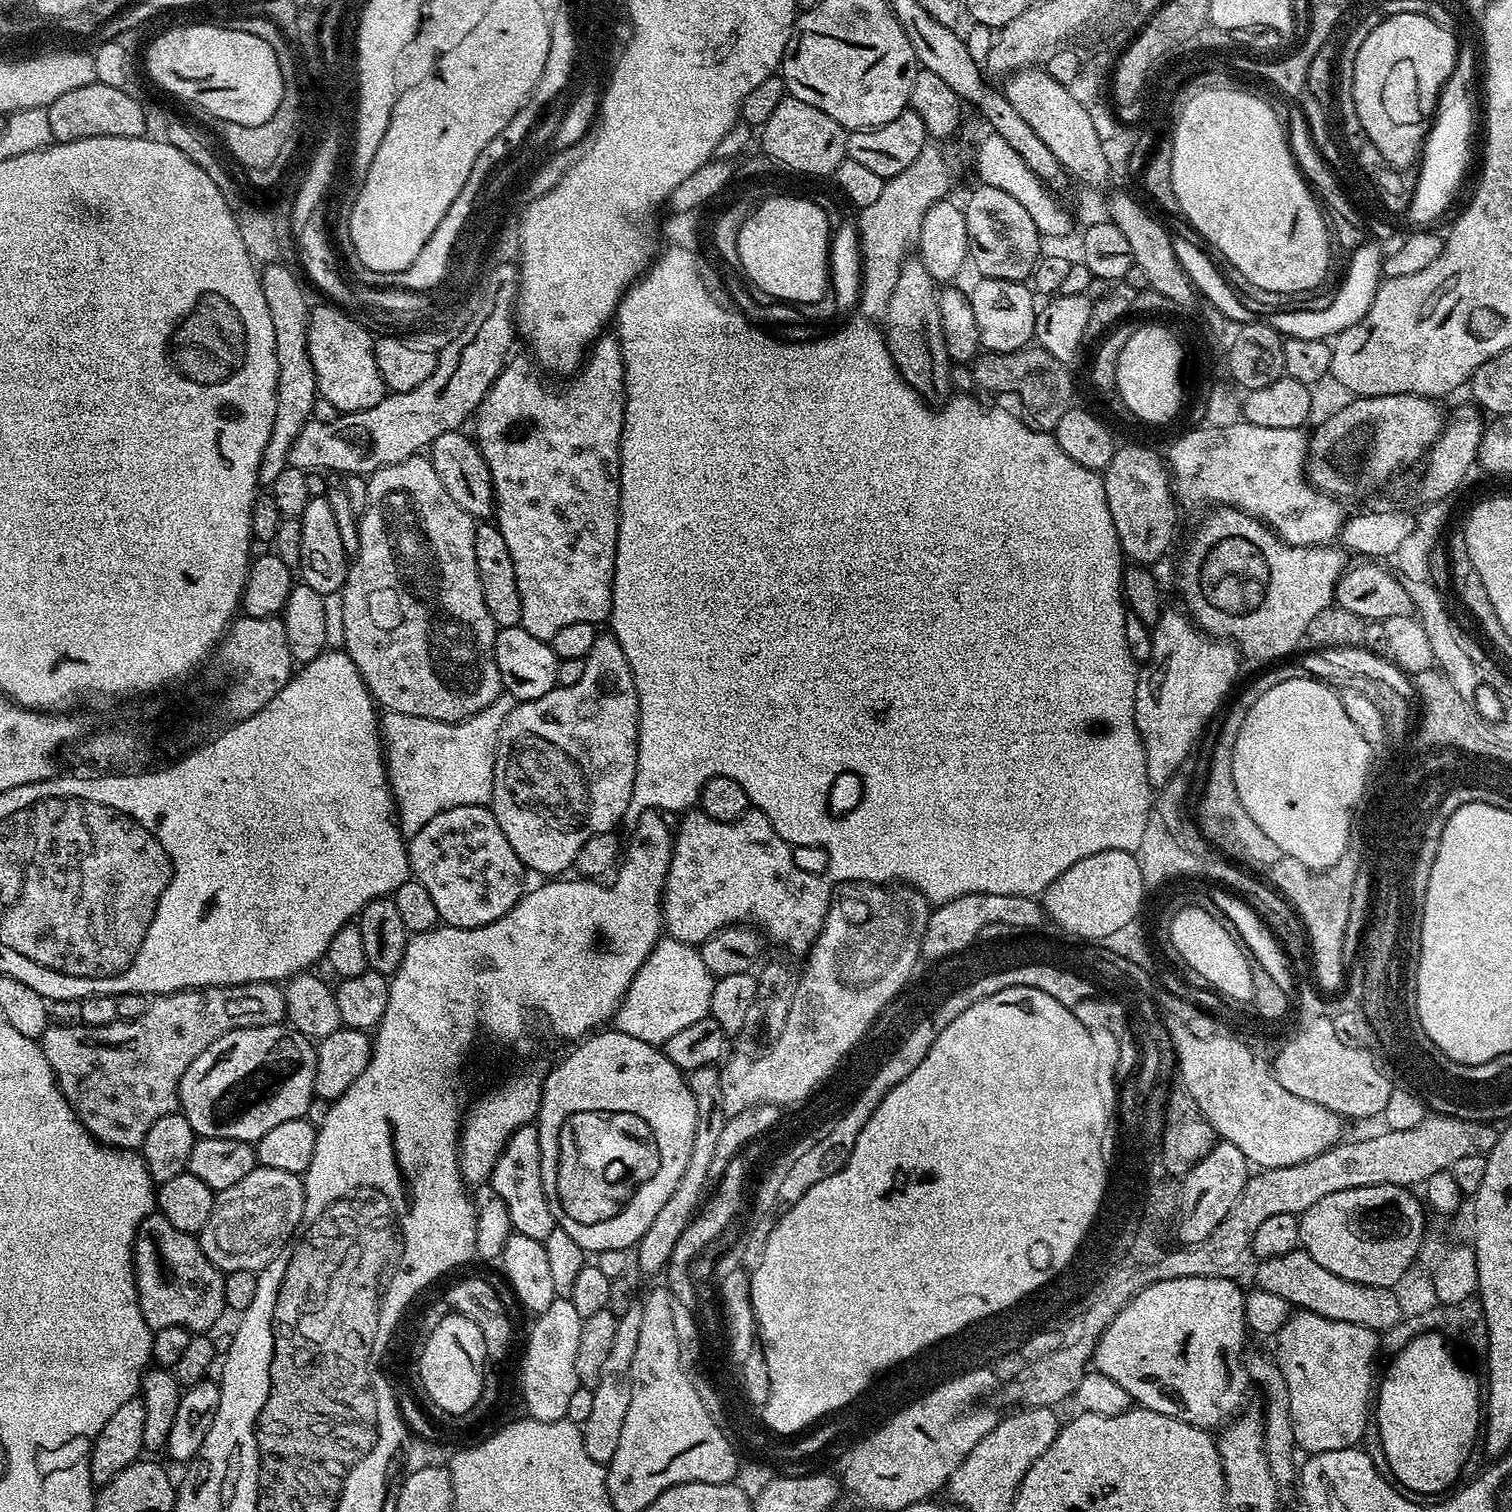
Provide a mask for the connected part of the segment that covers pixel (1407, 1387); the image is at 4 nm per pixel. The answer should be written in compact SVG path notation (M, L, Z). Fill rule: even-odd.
M1427 1332L1418 1338L1414 1338L1414 1342L1410 1342L1410 1346L1406 1346L1406 1350L1402 1350L1394 1357L1391 1357L1388 1369L1384 1372L1384 1381L1379 1381L1378 1391L1374 1396L1374 1428L1380 1431L1380 1448L1384 1451L1384 1460L1388 1463L1387 1471L1390 1473L1391 1479L1395 1481L1401 1489L1407 1490L1409 1493L1417 1494L1421 1492L1421 1497L1432 1498L1435 1492L1447 1493L1452 1483L1460 1476L1460 1471L1468 1464L1468 1459L1472 1456L1472 1447L1477 1447L1478 1437L1482 1432L1482 1388L1476 1385L1476 1380L1456 1361L1456 1356L1451 1352L1449 1341L1445 1340L1439 1332Z

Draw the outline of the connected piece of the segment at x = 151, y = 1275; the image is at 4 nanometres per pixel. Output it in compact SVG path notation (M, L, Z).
M152 1212L141 1222L135 1234L132 1249L133 1268L136 1271L139 1309L148 1328L156 1331L166 1326L185 1328L194 1334L204 1334L223 1314L225 1315L225 1282L223 1272L214 1267L205 1252L201 1250L199 1239L189 1232L175 1230L164 1215Z

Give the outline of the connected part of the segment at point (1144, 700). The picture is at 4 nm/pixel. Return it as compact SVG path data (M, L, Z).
M1166 610L1160 620L1151 629L1153 652L1151 658L1141 667L1136 681L1134 698L1134 718L1136 729L1142 738L1146 754L1146 774L1154 786L1161 786L1181 771L1187 762L1196 739L1204 732L1204 723L1221 711L1220 703L1229 699L1228 691L1240 672L1241 657L1235 644L1227 640L1218 640L1207 632L1200 631L1183 611Z

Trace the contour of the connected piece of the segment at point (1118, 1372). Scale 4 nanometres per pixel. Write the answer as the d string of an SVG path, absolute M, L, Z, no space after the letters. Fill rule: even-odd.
M1174 1278L1170 1282L1158 1282L1146 1286L1116 1315L1114 1322L1110 1322L1110 1326L1106 1326L1106 1330L1100 1335L1100 1340L1096 1343L1094 1357L1095 1371L1101 1372L1106 1378L1112 1378L1118 1386L1122 1386L1122 1390L1126 1390L1128 1397L1141 1408L1149 1408L1158 1414L1166 1414L1170 1418L1205 1430L1216 1430L1227 1425L1229 1421L1240 1415L1245 1407L1244 1399L1248 1396L1248 1388L1250 1389L1248 1371L1244 1369L1246 1351L1246 1343L1244 1344L1244 1332L1246 1333L1244 1298L1246 1292L1245 1289L1240 1289L1236 1283L1235 1279L1227 1280L1226 1278Z

